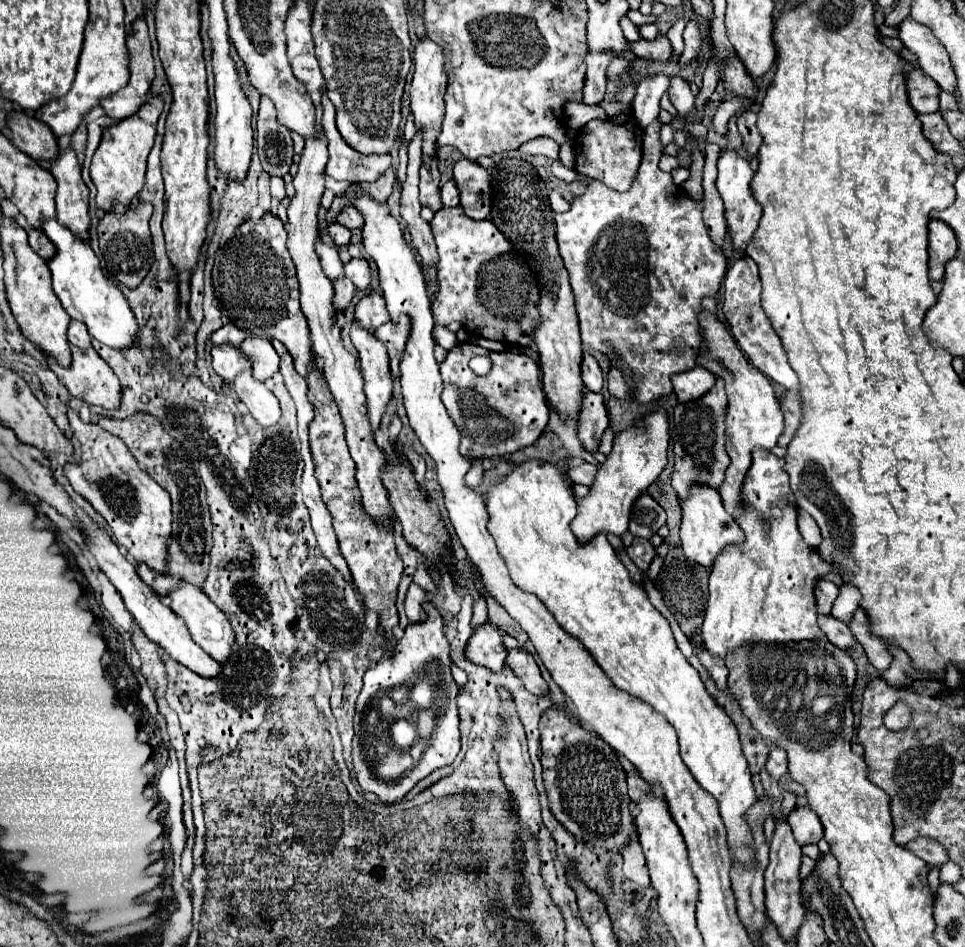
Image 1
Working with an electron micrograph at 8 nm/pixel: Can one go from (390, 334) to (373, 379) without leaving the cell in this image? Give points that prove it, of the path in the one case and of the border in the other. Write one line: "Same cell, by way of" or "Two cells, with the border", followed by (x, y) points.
Two cells, with the border (375, 332), (376, 337), (383, 341), (387, 347), (389, 368), (391, 378), (393, 378)

